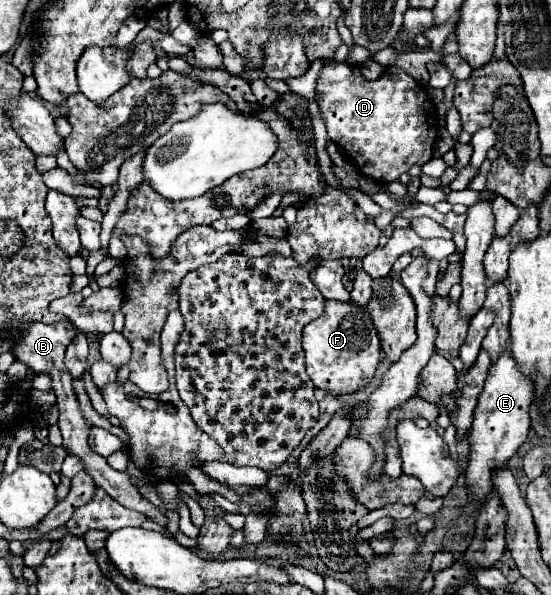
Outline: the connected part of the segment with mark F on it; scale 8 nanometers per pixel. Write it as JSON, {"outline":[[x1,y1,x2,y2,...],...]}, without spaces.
{"outline":[[328,300,324,314,304,328,306,372,326,394,354,394,366,388,380,362,380,340,364,306]]}

